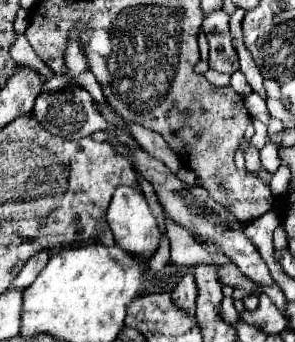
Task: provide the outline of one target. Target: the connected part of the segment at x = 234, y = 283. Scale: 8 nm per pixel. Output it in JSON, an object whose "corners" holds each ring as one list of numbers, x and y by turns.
{"corners":[[234,263,218,267,218,281,232,289,244,289,248,295,252,295,258,289,258,285,254,285,248,277,244,277,244,273,238,273,238,267]]}

